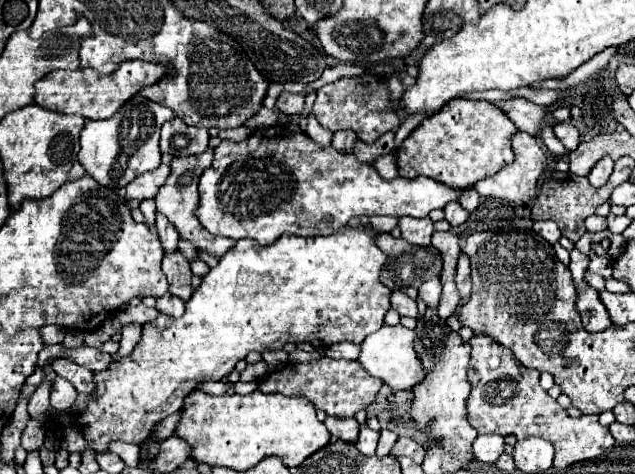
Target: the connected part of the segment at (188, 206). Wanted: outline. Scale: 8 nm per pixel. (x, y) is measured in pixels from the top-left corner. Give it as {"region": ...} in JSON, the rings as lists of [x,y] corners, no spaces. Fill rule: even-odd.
{"region":[[[207,149],[205,153],[201,155],[189,155],[189,157],[173,157],[171,161],[171,175],[167,177],[167,183],[159,189],[157,197],[155,197],[155,203],[157,203],[157,211],[163,213],[179,231],[181,237],[185,237],[187,241],[191,241],[197,249],[203,249],[207,251],[209,255],[215,255],[215,257],[221,257],[225,255],[233,245],[235,241],[227,239],[227,237],[221,237],[221,235],[213,235],[209,233],[207,229],[201,227],[201,223],[197,221],[197,215],[195,215],[195,209],[197,209],[197,203],[199,203],[199,197],[197,197],[197,185],[199,185],[199,177],[201,173],[211,165],[213,161],[213,151]]]}

